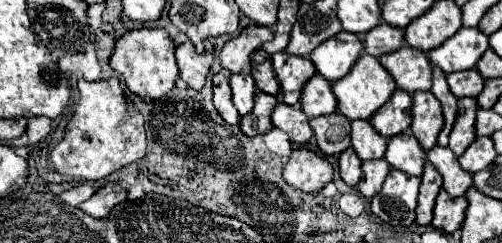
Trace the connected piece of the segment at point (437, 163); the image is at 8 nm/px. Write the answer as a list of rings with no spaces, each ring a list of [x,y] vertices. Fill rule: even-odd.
[[[432,147],[426,151],[428,161],[440,171],[444,179],[444,189],[452,197],[462,197],[472,185],[472,173],[464,171],[458,163],[458,157],[452,153],[450,147]]]

